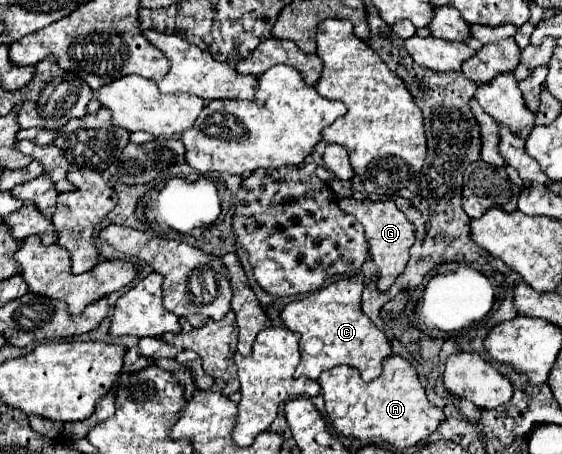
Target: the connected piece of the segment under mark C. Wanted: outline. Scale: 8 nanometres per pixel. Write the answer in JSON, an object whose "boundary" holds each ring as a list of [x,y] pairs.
{"boundary":[[[354,275],[348,279],[340,279],[314,291],[312,295],[288,303],[280,319],[282,323],[300,333],[300,353],[302,361],[296,367],[294,377],[306,375],[310,379],[318,379],[322,371],[328,371],[336,365],[350,365],[360,369],[364,381],[370,381],[382,373],[382,361],[392,353],[392,345],[388,337],[364,315],[362,303],[362,287],[364,275]]]}

